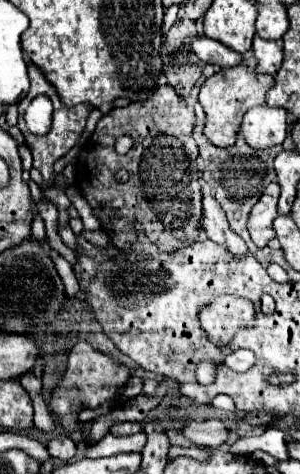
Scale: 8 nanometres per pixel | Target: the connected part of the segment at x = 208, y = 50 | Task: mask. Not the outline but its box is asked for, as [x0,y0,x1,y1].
[186,36,243,67]

